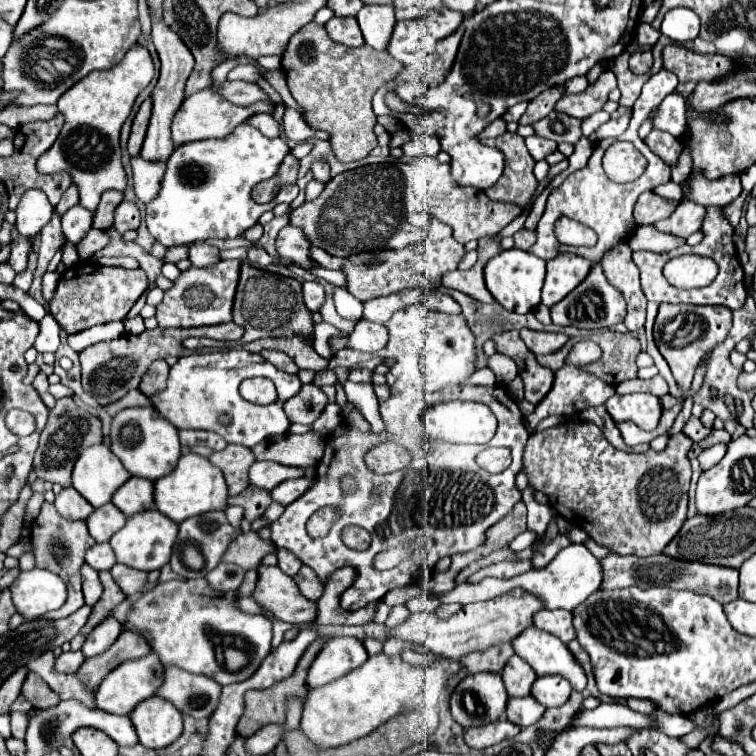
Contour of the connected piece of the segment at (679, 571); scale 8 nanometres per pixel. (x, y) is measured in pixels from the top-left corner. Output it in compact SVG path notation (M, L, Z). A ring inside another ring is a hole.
M610 553L608 557L602 559L602 569L604 569L604 581L602 589L624 589L624 587L640 587L640 589L650 589L650 587L672 587L672 589L688 589L694 593L708 595L716 599L718 603L726 605L734 599L738 599L738 571L718 567L718 565L706 565L698 561L684 561L684 559L674 559L664 553L652 555L652 557L636 557L636 555L616 555Z

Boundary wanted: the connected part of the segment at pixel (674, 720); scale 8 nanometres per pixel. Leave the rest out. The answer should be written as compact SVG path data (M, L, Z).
M654 711L654 715L658 717L660 731L670 735L670 737L684 737L684 735L688 735L688 733L692 733L696 729L696 725L688 717L684 717L684 715L664 717L664 713L658 713L658 711Z

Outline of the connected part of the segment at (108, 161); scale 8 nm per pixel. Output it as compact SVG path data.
M134 45L124 59L106 71L92 71L78 85L68 89L58 99L58 111L64 115L66 125L62 127L56 143L38 159L40 173L68 171L80 191L80 205L94 211L100 195L106 189L126 189L126 173L120 163L120 127L132 111L134 99L154 77L154 63L146 47Z

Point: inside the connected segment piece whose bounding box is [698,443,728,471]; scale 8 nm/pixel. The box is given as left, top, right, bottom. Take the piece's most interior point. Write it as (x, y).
(708, 458)

